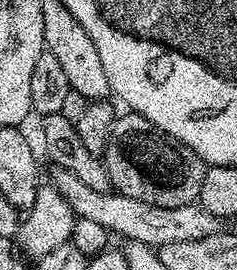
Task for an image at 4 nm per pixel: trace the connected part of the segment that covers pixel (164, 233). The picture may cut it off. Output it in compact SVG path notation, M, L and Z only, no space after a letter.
M57 169L52 173L54 174L51 178L52 185L66 199L67 205L70 206L76 218L95 221L114 236L122 235L122 240L143 241L149 247L160 249L167 243L191 241L218 234L218 219L199 205L188 207L147 205L147 201L135 201L135 197L87 189L87 185L83 185L83 181L79 181L79 177L75 177L75 173L70 171Z

